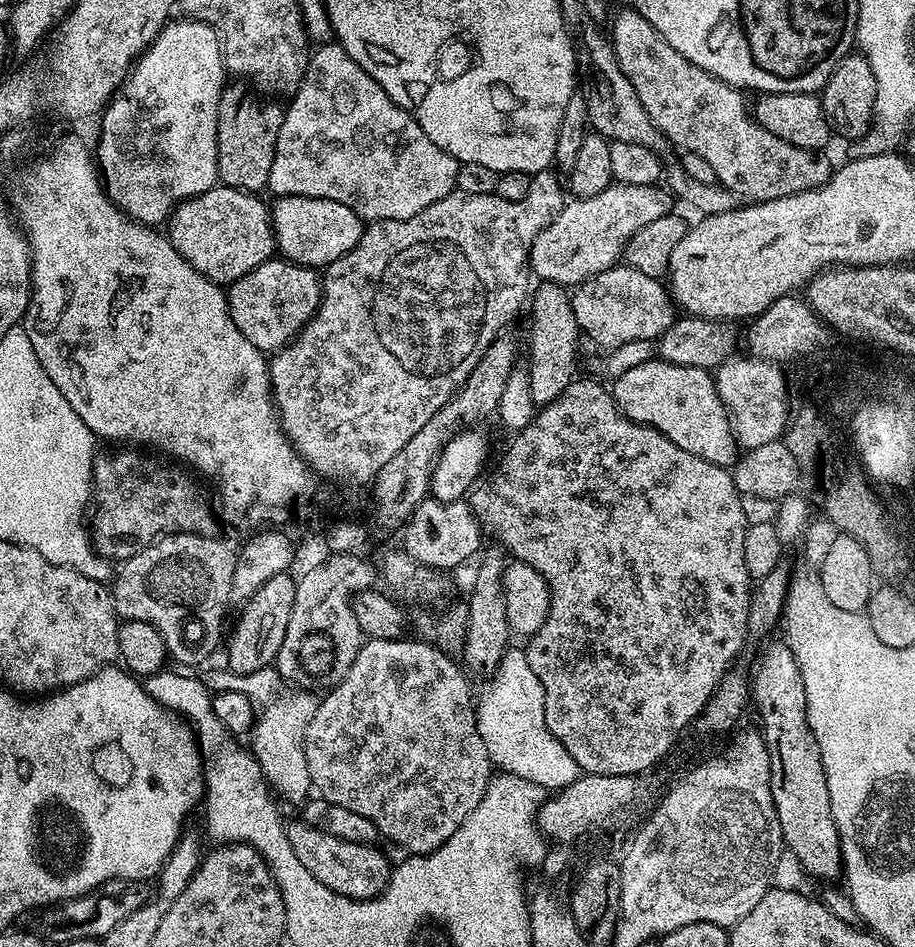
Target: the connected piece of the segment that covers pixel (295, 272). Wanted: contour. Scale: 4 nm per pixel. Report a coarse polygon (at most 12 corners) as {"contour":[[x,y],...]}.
{"contour":[[273,258],[227,285],[234,326],[265,354],[320,308],[315,268]]}

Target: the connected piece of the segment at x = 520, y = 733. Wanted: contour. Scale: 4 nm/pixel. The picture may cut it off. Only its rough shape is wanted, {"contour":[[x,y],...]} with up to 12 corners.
{"contour":[[509,647],[476,725],[493,765],[546,790],[578,762],[546,726],[527,651]]}

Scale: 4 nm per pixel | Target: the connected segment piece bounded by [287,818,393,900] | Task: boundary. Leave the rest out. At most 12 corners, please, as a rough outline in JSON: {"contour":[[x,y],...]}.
{"contour":[[297,818],[298,862],[338,894],[372,900],[393,865]]}

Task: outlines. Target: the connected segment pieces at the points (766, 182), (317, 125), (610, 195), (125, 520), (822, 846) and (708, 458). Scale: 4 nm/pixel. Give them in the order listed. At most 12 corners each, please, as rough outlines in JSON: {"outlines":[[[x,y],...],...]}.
{"outlines":[[[640,12],[610,43],[646,114],[748,202],[820,188],[823,155],[744,113]],[[339,42],[309,55],[267,191],[414,218],[461,163]],[[626,184],[572,198],[534,238],[537,281],[579,286],[621,263],[671,192]],[[147,451],[97,455],[95,551],[217,535],[197,477]],[[792,647],[761,650],[750,696],[787,851],[809,877],[844,859]],[[653,358],[619,373],[623,416],[706,462],[738,441],[709,369]]]}

